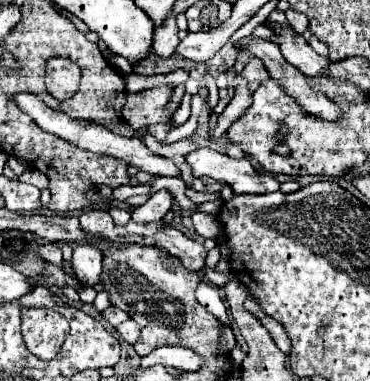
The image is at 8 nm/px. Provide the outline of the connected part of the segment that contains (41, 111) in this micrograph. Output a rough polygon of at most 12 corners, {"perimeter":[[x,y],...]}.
{"perimeter":[[30,93],[18,107],[38,127],[86,151],[112,155],[146,173],[178,177],[166,157],[138,137],[70,119]]}

